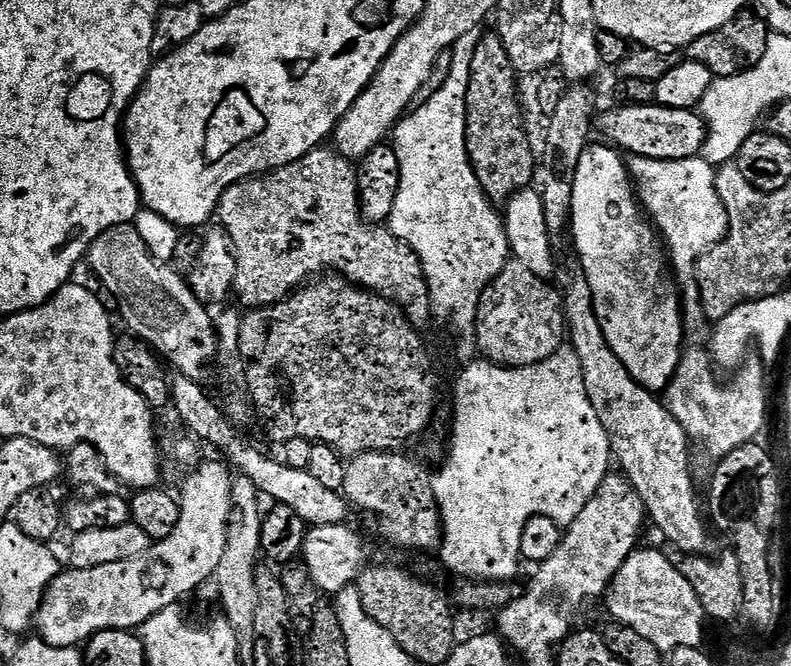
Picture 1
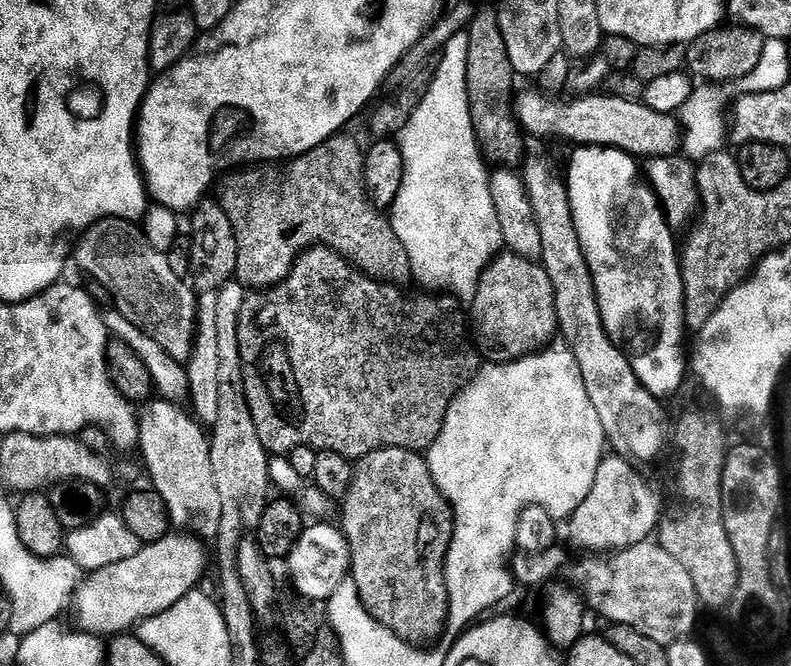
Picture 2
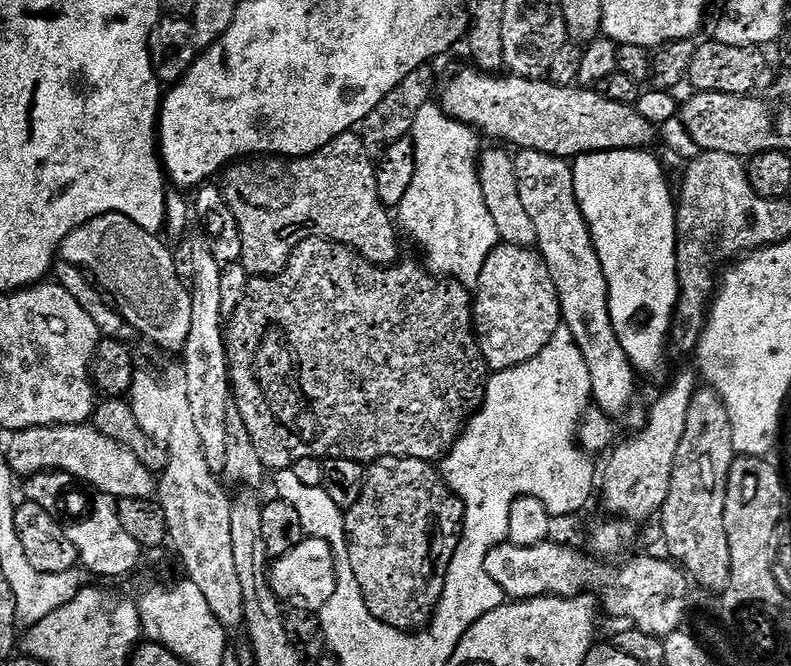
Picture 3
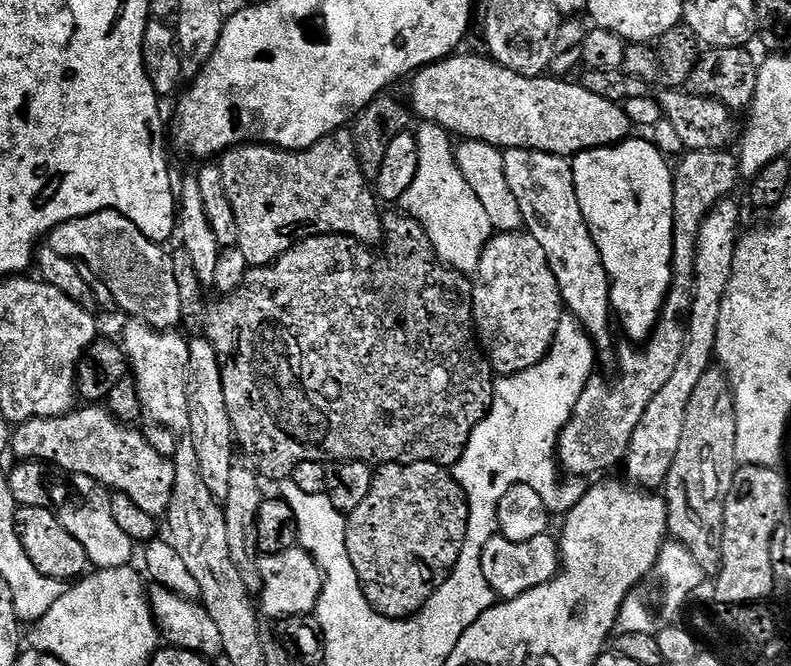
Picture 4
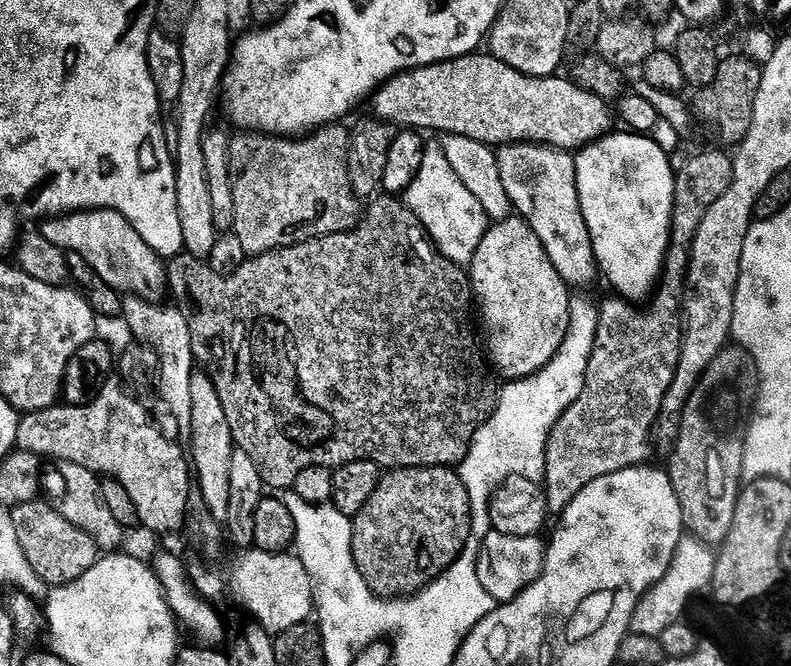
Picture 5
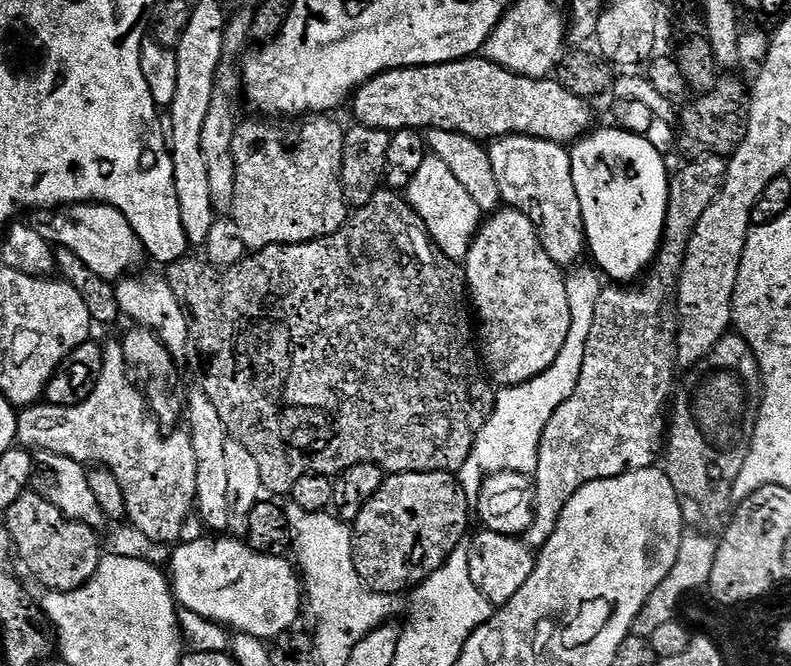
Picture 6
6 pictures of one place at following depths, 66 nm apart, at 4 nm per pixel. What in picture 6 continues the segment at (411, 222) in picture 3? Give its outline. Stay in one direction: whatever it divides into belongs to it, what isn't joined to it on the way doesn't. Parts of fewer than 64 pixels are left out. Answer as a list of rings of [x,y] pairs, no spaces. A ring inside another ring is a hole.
[[[429,154],[424,159],[418,174],[414,174],[414,182],[410,182],[407,186],[406,199],[408,205],[422,218],[433,245],[449,260],[467,261],[470,246],[476,239],[476,233],[480,231],[482,213],[478,202],[470,198],[470,194],[462,187],[462,182],[454,178],[450,166],[446,166],[442,158]]]

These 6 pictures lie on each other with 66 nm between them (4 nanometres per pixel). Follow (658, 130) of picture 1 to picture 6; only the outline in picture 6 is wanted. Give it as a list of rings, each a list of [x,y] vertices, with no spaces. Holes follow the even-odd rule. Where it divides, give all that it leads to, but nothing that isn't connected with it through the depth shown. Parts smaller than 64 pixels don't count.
[[[469,58],[451,60],[445,64],[425,64],[422,68],[389,68],[381,76],[367,80],[361,88],[356,89],[350,100],[350,109],[356,115],[354,120],[357,125],[388,133],[401,132],[404,128],[437,128],[447,132],[461,132],[463,136],[481,142],[505,136],[531,136],[533,140],[549,140],[550,143],[568,146],[580,140],[593,127],[588,104],[585,97],[575,96],[562,87],[559,79],[535,80],[506,70],[487,58]]]

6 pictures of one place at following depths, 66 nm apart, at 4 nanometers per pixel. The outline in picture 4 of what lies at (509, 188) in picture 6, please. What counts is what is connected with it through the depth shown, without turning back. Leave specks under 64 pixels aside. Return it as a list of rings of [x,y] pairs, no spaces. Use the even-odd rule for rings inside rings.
[[[515,151],[504,152],[506,178],[510,178],[510,190],[514,190],[518,206],[522,206],[524,228],[534,238],[538,238],[542,250],[546,250],[546,262],[550,262],[550,270],[554,270],[554,278],[558,278],[565,309],[578,318],[578,322],[582,322],[597,353],[611,353],[614,348],[612,283],[608,281],[598,246],[594,246],[594,238],[584,220],[582,206],[578,206],[571,161],[548,152],[529,152],[523,157],[525,160],[516,160],[516,156]]]

